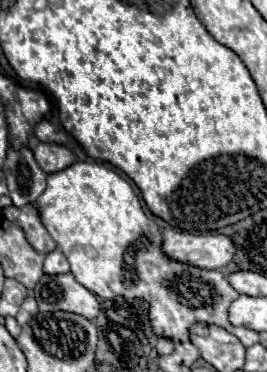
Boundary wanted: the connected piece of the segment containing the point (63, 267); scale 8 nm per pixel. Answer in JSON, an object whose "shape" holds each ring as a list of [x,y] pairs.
{"shape":[[[56,248],[52,250],[50,254],[46,254],[46,260],[44,260],[44,272],[46,274],[66,274],[70,272],[70,264],[66,260],[66,256]]]}

